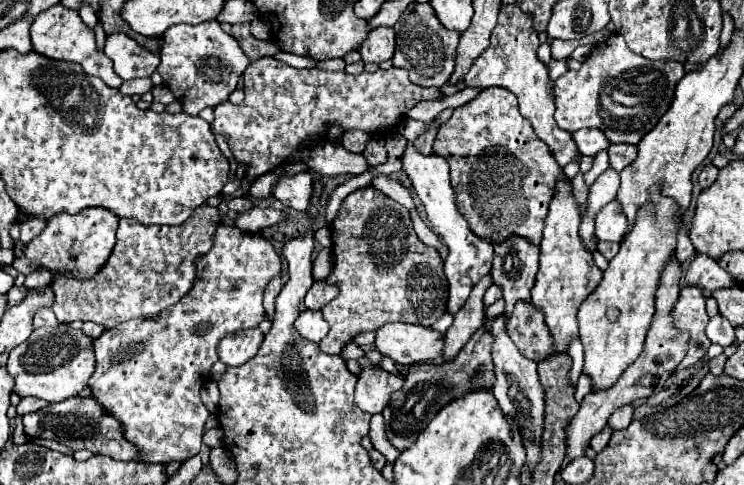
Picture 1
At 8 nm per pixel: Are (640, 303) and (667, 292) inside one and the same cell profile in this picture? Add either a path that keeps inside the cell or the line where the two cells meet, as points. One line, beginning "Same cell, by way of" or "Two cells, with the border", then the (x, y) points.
Two cells, with the border (638, 358), (644, 350), (646, 335), (653, 319), (655, 292), (660, 282), (660, 273), (668, 262), (669, 256), (675, 254)

